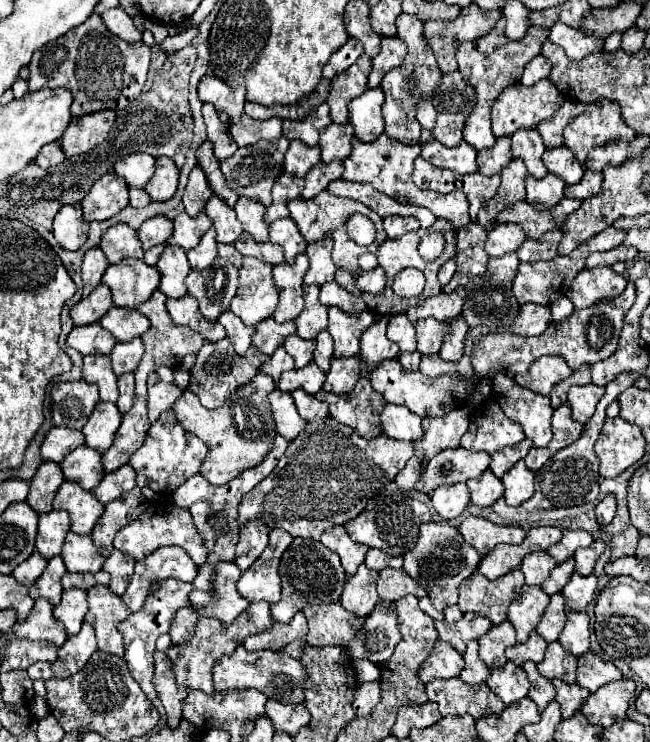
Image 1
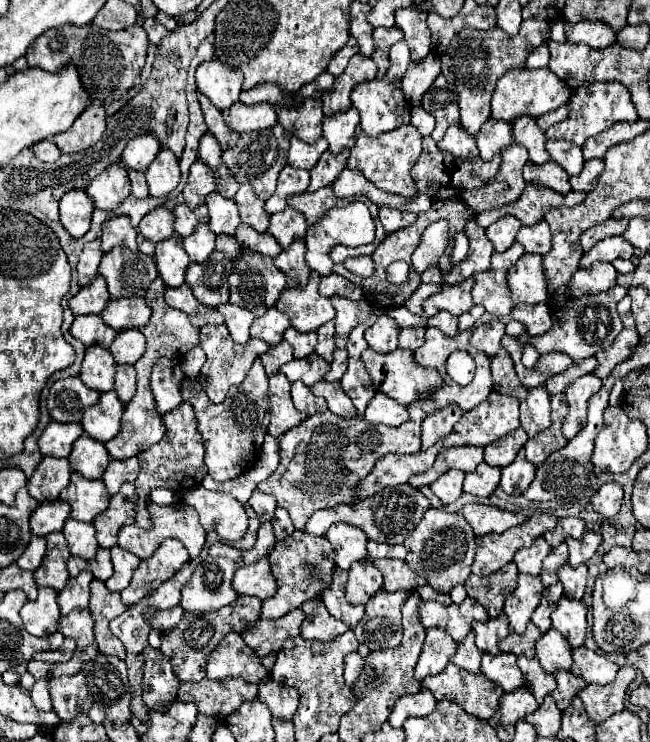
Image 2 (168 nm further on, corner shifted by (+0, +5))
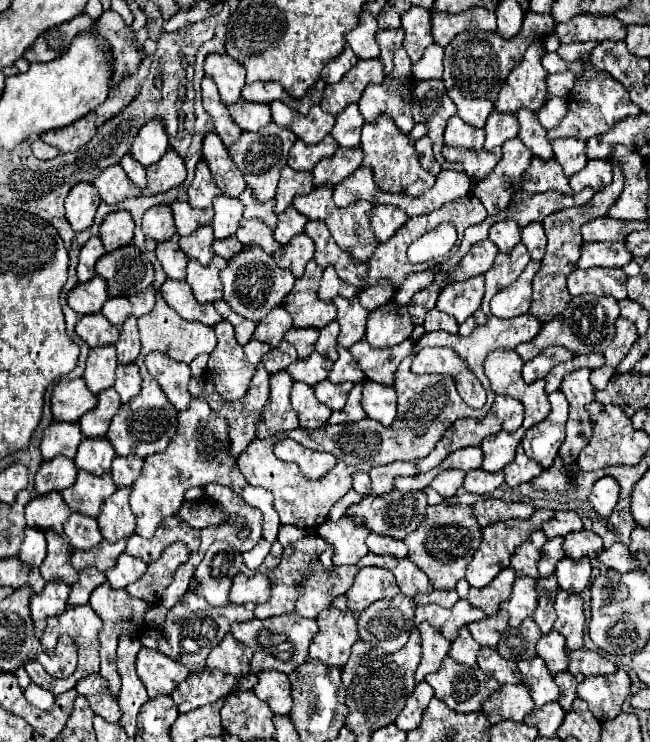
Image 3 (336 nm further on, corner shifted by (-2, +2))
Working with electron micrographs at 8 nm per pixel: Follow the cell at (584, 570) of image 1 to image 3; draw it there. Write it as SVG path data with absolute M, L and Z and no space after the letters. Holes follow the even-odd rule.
M578 531L578 533L568 533L564 537L564 551L566 557L572 557L572 561L580 561L582 557L592 557L602 549L602 539L592 533L592 531Z

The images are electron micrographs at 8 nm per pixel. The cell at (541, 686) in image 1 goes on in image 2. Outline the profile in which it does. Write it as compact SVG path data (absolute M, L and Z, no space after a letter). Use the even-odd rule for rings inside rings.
M518 656L518 668L520 668L522 674L524 674L526 688L530 688L530 692L536 696L536 702L542 704L544 696L552 694L554 688L556 688L554 674L544 672L536 658L524 658L524 656Z

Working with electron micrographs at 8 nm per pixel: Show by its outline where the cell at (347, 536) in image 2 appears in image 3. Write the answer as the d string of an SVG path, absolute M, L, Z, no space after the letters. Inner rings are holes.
M342 517L340 521L326 519L318 529L320 537L334 545L334 565L356 565L368 553L364 541L370 531L348 517Z

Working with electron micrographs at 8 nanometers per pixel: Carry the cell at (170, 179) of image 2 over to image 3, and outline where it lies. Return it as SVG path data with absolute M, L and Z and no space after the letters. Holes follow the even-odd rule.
M168 149L158 163L146 167L146 175L148 175L148 185L142 193L158 195L182 185L186 179L186 167L182 157L174 149Z

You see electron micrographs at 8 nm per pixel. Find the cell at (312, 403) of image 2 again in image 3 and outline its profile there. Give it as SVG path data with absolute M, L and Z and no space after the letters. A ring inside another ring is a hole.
M294 383L292 387L292 407L300 417L300 427L306 429L316 429L322 423L326 423L326 419L332 415L332 409L326 407L324 403L320 403L314 395L314 389L306 383Z

